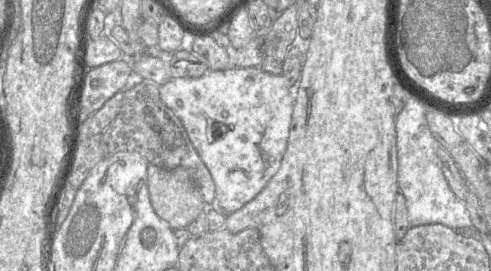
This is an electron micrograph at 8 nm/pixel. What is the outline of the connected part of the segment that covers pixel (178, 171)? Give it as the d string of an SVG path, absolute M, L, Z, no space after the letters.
M149 164L147 169L147 182L150 201L154 211L174 230L187 228L208 206L191 173L183 167L164 168Z

